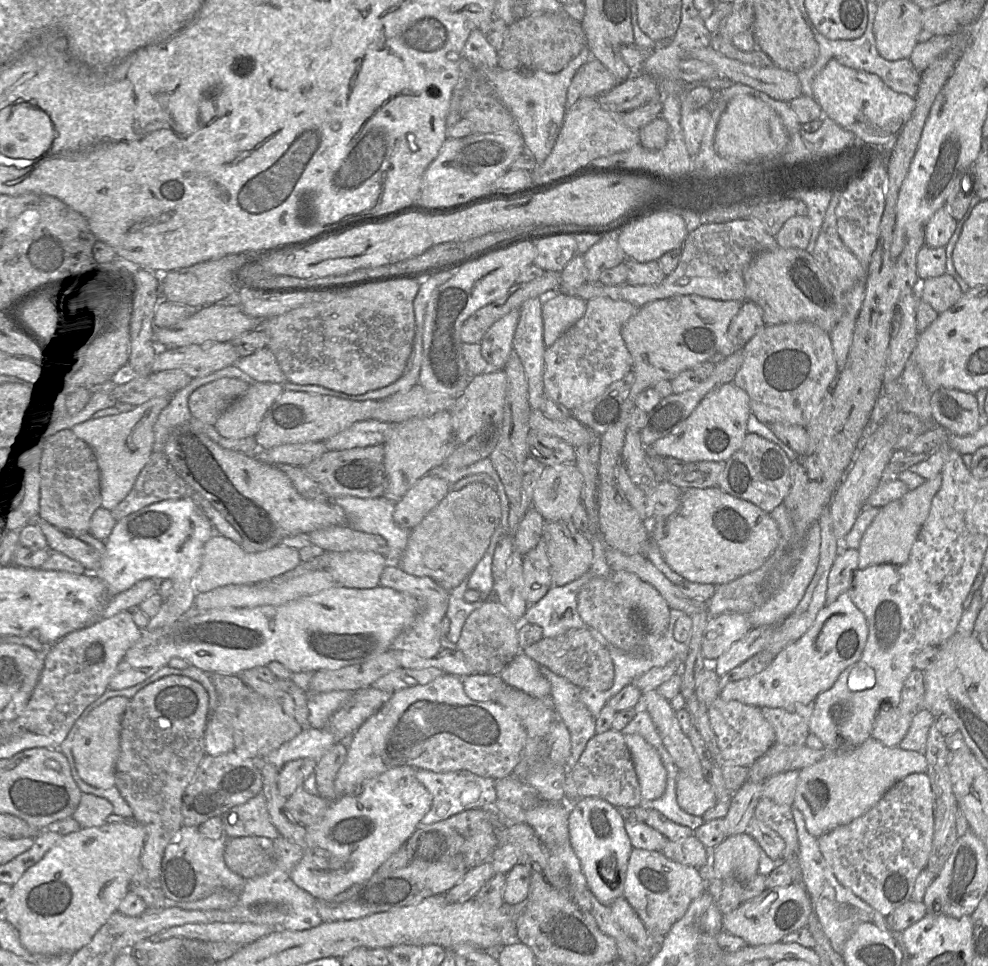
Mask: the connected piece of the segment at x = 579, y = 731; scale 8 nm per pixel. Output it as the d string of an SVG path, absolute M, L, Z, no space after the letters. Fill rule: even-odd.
M540 666L539 669L550 683L551 699L555 713L570 734L571 755L569 756L569 770L571 770L585 750L588 741L596 735L596 718L581 702L581 689L565 678L554 674L545 666Z

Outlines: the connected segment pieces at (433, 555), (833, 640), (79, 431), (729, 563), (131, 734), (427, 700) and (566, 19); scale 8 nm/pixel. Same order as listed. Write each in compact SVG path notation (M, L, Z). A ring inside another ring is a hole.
M472 483L449 493L410 532L398 565L406 573L430 577L451 591L471 575L485 555L491 538L501 521L497 491L485 483Z
M844 592L834 602L824 605L807 631L783 648L763 671L726 684L720 689L719 698L759 708L795 709L796 705L814 702L847 667L859 661L867 638L865 615Z
M172 396L152 398L126 413L93 420L73 427L72 433L94 452L100 470L101 507L112 511L131 491L139 473L153 453L154 425Z
M718 486L689 488L673 503L657 506L651 539L657 544L665 562L686 581L718 586L761 567L778 546L780 531L768 512L749 501L722 491Z
M178 675L163 677L138 691L129 700L122 718L115 787L131 807L133 817L144 826L146 831L138 869L131 878L129 891L144 900L147 910L161 909L168 904L161 887L161 863L166 847L177 838L183 827L183 793L206 755L205 729L209 718L209 697L205 688L189 677Z
M443 674L433 681L398 690L349 739L348 754L335 779L339 797L354 794L379 774L401 766L436 773L469 771L494 780L512 775L521 761L527 733L514 714L495 702L478 702L467 697L463 677Z
M566 12L533 14L517 19L508 27L502 48L497 51L498 65L504 70L542 70L556 73L585 47L587 40L581 22Z

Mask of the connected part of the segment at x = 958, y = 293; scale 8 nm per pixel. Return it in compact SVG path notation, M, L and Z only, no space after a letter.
M947 273L921 280L918 293L938 313L952 307L963 294L955 278Z

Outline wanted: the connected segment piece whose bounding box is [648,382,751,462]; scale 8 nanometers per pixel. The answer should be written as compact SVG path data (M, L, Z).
M733 382L724 383L709 392L681 425L649 446L648 452L654 456L673 457L686 462L725 462L741 447L747 435L750 413L746 392Z

